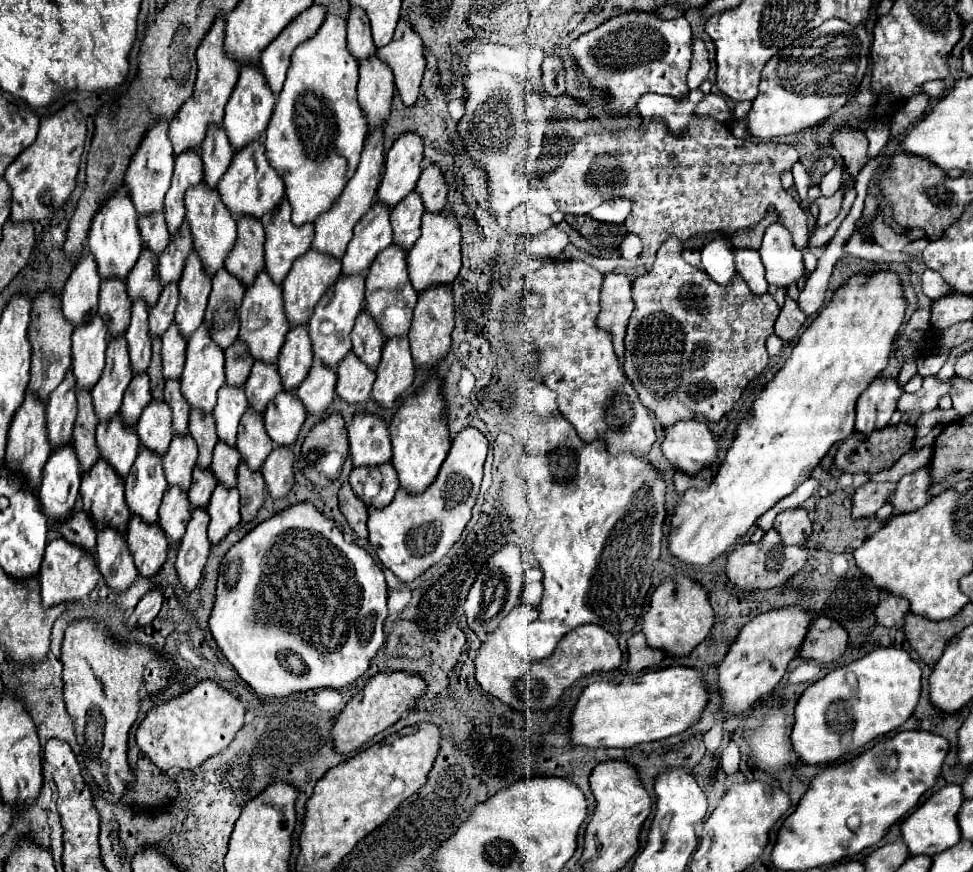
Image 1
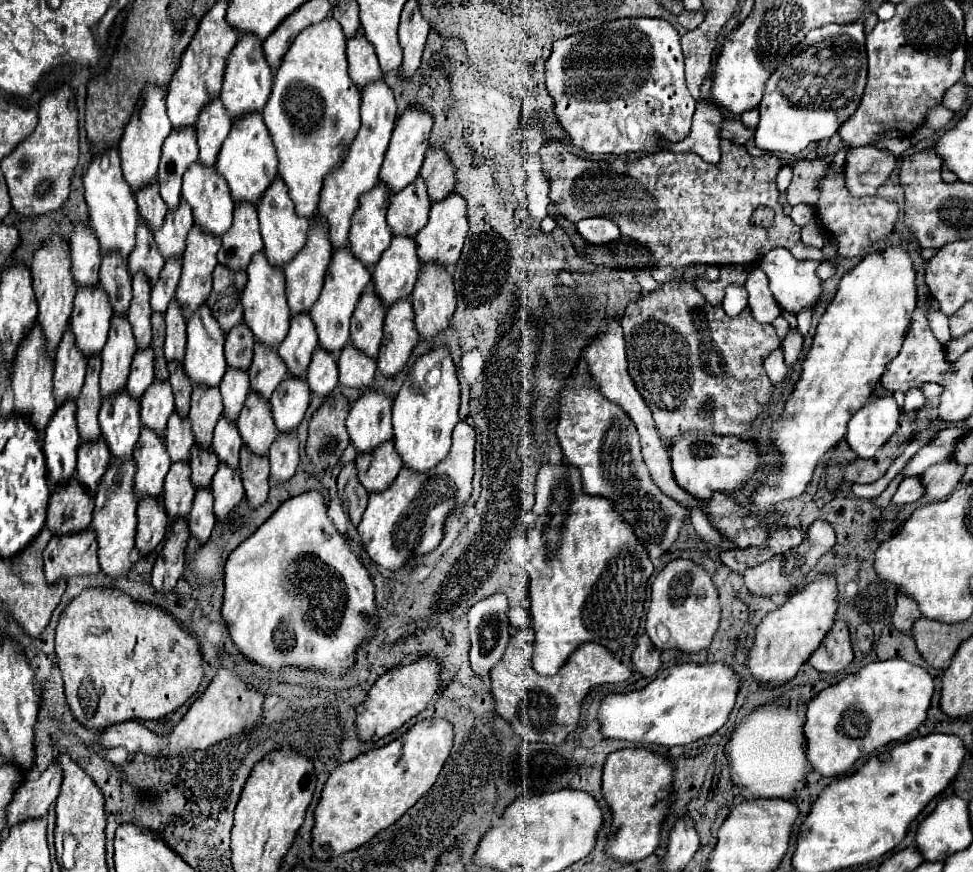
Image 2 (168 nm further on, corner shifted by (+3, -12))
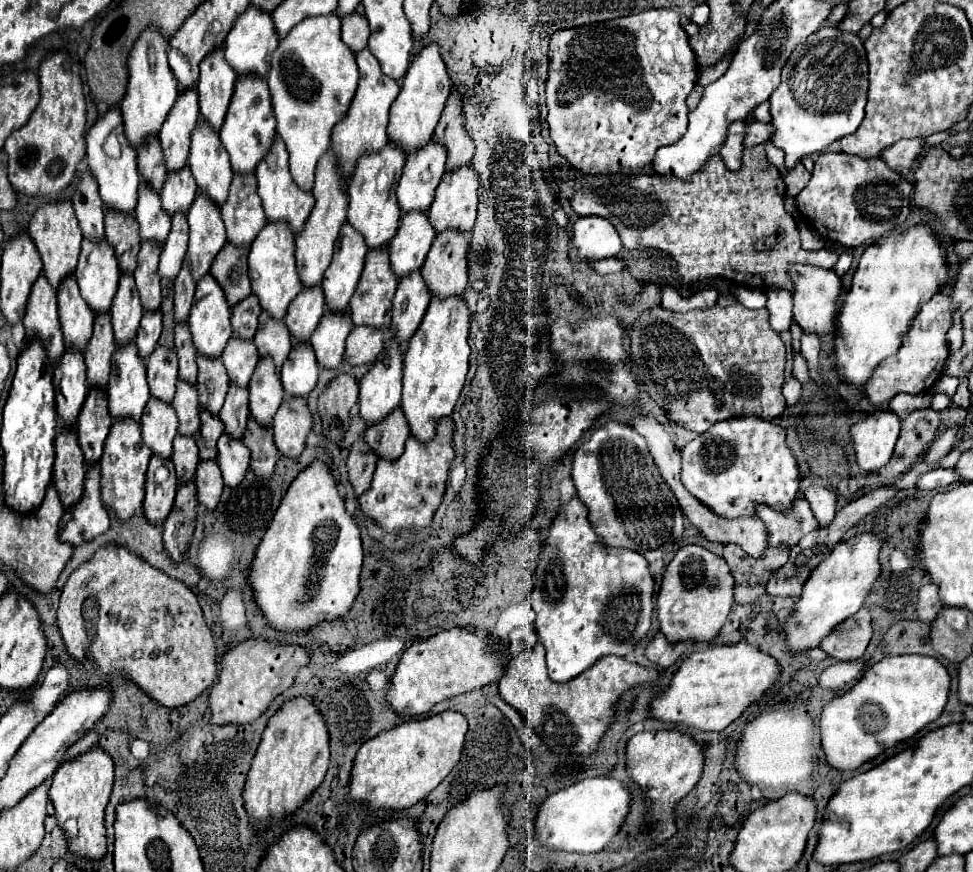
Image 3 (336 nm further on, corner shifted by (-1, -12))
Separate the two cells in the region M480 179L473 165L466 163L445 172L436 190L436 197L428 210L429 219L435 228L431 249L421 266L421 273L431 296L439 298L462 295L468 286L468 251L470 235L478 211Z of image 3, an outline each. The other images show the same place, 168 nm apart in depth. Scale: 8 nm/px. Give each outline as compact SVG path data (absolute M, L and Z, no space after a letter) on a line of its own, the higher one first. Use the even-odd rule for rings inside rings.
M466 163L445 172L440 185L436 190L436 197L428 210L429 219L436 232L444 229L460 229L471 235L478 211L478 190L480 179L473 165Z
M444 229L436 232L427 253L427 258L421 266L421 273L431 296L439 298L462 295L468 286L468 251L470 248L470 235L460 229Z

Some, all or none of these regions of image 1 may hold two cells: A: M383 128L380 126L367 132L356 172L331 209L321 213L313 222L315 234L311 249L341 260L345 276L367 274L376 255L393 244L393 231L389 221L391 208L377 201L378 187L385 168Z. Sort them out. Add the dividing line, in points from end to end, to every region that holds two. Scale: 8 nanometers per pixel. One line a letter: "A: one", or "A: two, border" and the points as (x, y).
A: two, border (376, 200), (355, 224), (351, 239), (346, 245), (341, 260)

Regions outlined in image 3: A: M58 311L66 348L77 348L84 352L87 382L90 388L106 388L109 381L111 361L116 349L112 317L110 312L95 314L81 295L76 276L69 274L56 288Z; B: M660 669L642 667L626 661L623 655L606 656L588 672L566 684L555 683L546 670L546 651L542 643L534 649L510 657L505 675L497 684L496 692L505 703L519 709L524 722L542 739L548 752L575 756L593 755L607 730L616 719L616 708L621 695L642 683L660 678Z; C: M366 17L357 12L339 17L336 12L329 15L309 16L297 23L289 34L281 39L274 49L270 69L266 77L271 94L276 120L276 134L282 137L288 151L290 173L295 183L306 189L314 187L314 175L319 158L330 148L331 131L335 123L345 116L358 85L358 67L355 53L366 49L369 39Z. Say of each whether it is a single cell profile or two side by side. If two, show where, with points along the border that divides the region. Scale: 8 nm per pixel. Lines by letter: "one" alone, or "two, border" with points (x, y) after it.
A: two, border (96, 314), (92, 322), (92, 333), (86, 342), (84, 352)
B: one
C: two, border (339, 17), (340, 38), (354, 54)

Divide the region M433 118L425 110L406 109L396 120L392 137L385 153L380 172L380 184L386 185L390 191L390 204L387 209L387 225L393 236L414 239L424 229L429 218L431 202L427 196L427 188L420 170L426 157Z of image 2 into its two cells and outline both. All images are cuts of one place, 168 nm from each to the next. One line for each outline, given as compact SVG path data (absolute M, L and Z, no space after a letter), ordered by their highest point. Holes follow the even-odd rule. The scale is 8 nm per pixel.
M416 108L406 109L401 117L396 120L392 137L385 153L380 172L380 184L386 185L390 194L400 193L409 184L413 184L417 177L420 177L420 170L426 157L430 131L433 125L433 118L425 110Z
M417 177L413 184L390 196L386 215L390 233L414 239L427 224L430 208L425 182L423 178Z

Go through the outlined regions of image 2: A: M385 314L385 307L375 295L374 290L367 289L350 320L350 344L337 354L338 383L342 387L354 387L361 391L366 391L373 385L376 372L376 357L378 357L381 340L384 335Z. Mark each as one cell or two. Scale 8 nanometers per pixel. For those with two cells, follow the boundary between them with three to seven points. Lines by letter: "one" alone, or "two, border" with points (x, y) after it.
A: two, border (349, 344), (362, 352), (375, 360)

